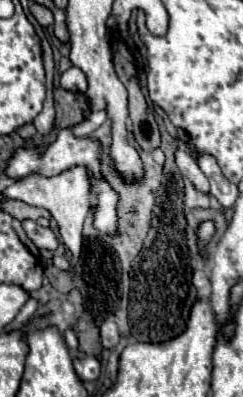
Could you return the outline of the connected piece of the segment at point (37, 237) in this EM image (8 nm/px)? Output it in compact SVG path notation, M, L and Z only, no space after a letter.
M24 220L22 226L24 226L28 238L30 238L38 248L50 250L50 252L54 252L54 250L58 248L58 238L56 238L56 234L52 232L52 228L42 228L42 226L38 226L34 220Z

